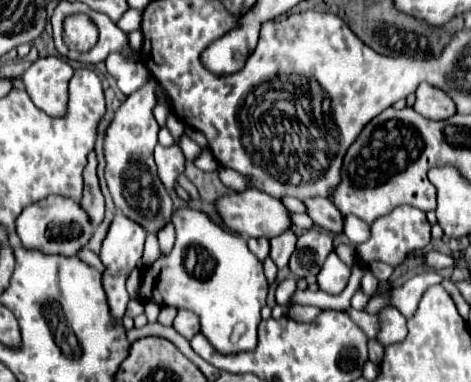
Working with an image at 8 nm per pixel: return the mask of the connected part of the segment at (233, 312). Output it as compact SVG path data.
M189 207L175 209L173 225L175 225L175 247L169 253L169 257L159 257L153 263L155 281L143 281L139 299L155 301L159 305L171 305L177 309L187 307L189 311L195 311L201 317L201 333L207 335L207 339L211 341L211 345L217 347L217 351L231 353L231 351L255 349L257 325L261 321L261 309L265 307L265 297L267 297L267 279L263 275L261 261L249 253L245 239L239 239L235 233L227 231L201 211L193 211Z

